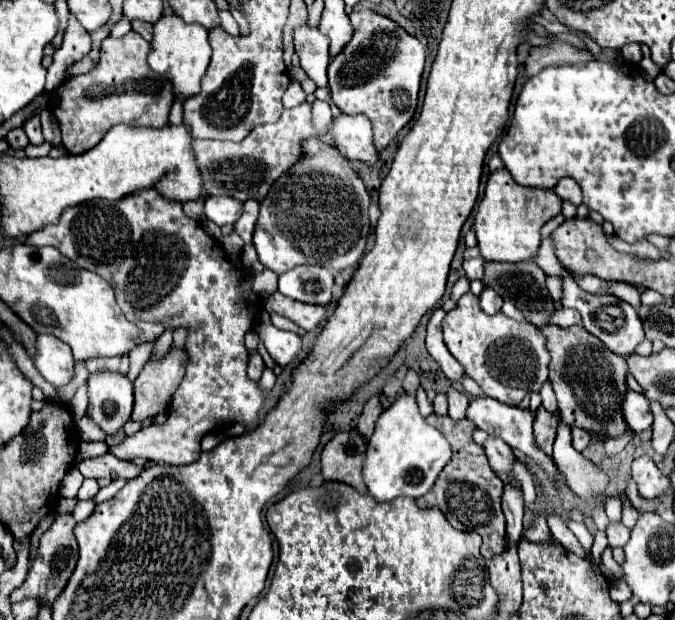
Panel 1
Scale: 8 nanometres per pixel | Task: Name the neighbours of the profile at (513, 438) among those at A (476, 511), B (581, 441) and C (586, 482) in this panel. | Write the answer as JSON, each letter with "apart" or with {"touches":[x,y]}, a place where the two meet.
{"A":{"touches":[471,421]},"B":"apart","C":{"touches":[553,462]}}

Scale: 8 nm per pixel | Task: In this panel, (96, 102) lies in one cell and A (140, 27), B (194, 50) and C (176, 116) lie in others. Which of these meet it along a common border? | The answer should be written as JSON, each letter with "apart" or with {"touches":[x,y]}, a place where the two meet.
{"A":{"touches":[141,36]},"B":{"touches":[158,72]},"C":{"touches":[170,109]}}

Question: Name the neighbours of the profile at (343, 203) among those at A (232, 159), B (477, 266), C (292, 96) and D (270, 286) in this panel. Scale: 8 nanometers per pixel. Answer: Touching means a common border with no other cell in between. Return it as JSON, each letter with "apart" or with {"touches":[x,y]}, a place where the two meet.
{"A":{"touches":[299,161]},"B":"apart","C":"apart","D":{"touches":[271,270]}}

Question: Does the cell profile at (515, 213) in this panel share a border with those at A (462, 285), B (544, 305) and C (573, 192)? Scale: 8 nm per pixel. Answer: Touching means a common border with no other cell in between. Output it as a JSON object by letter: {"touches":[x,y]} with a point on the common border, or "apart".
{"A":"apart","B":{"touches":[508,262]},"C":{"touches":[557,194]}}

